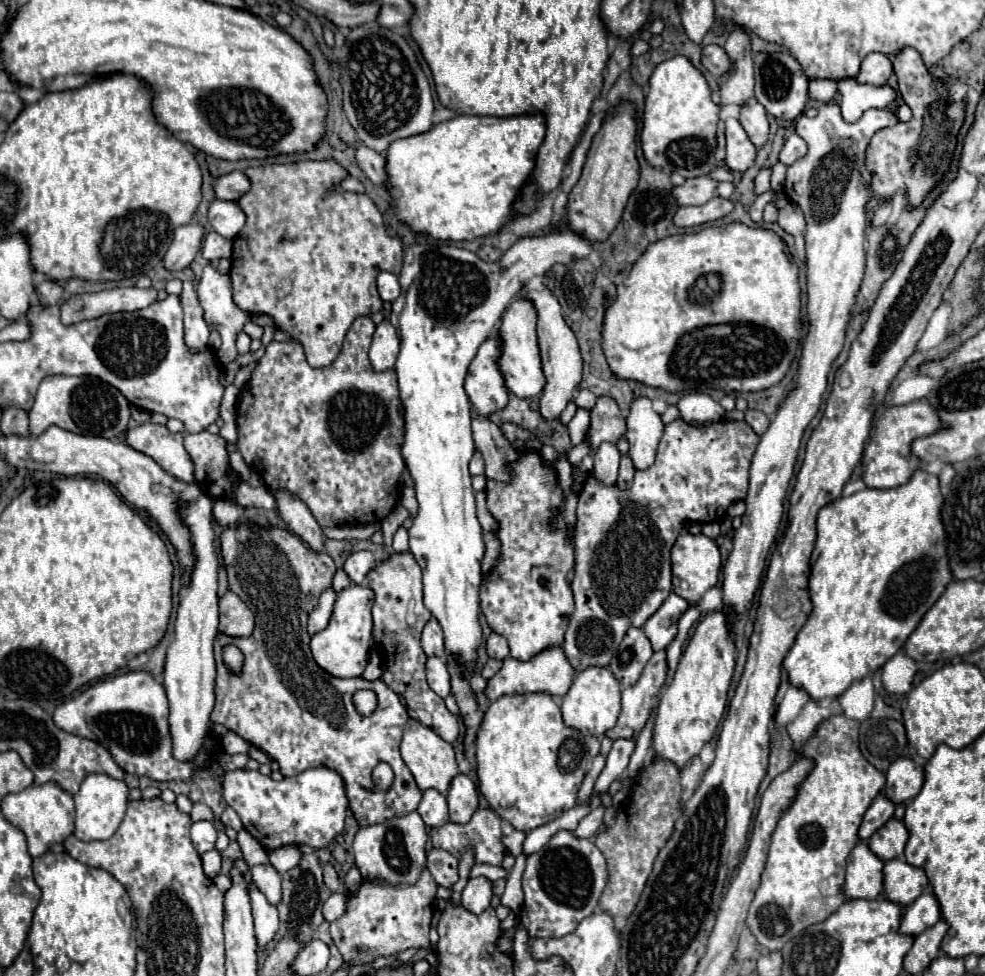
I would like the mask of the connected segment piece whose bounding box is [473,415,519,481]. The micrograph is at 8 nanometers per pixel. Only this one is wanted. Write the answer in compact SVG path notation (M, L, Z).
M473 417L473 439L477 451L485 459L485 477L495 481L507 481L507 461L517 459L517 451L501 435L501 429L489 417Z

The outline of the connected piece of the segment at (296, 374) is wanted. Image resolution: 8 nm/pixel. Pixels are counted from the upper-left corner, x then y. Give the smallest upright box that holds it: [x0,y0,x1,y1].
[235,317,405,529]

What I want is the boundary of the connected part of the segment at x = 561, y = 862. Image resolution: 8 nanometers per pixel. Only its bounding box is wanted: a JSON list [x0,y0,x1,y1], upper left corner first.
[521,831,607,937]

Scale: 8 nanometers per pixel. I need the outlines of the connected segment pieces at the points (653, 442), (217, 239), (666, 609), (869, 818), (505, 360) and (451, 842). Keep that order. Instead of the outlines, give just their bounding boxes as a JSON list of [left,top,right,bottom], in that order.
[[627,397,663,469],[203,231,233,261],[643,593,689,651],[859,793,895,841],[499,299,545,399],[431,809,507,865]]

